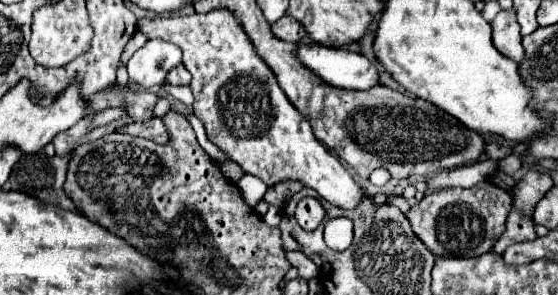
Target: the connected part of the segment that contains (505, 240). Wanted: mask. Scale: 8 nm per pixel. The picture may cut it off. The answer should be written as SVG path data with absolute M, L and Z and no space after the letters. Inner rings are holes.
M512 207L510 215L508 215L508 221L506 221L506 231L504 235L498 239L498 243L494 245L494 253L502 255L504 249L512 243L518 243L518 241L532 241L536 239L536 229L534 229L534 221L532 217L524 217L524 213L520 213L520 209Z

